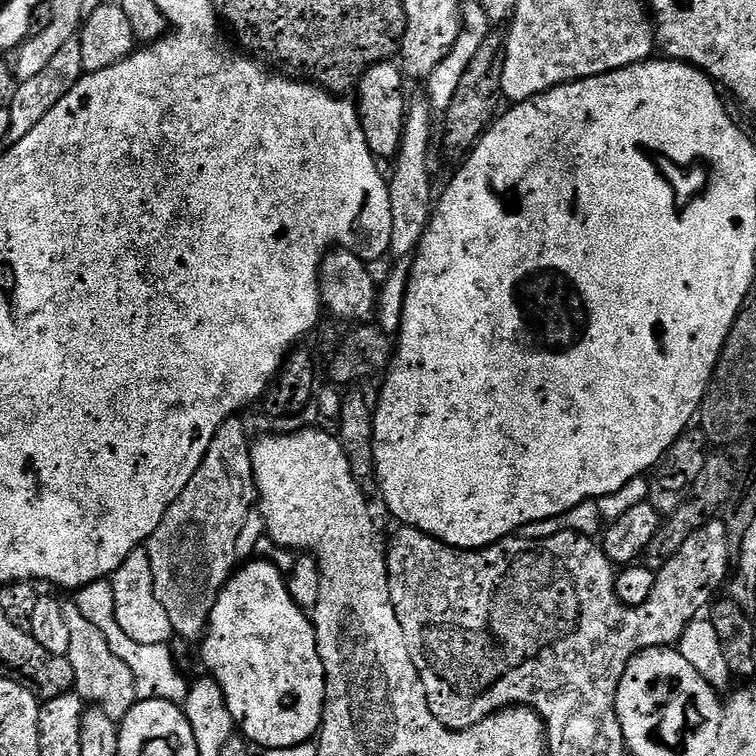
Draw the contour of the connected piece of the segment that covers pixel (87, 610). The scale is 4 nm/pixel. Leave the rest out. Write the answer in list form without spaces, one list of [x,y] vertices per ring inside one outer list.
[[[96,580],[79,589],[75,593],[74,602],[80,613],[90,622],[94,622],[98,630],[102,630],[110,650],[114,650],[114,654],[118,654],[118,658],[122,658],[122,662],[130,666],[136,679],[136,695],[139,699],[183,702],[188,697],[189,681],[184,681],[183,674],[176,669],[176,660],[172,657],[168,644],[142,646],[142,642],[134,642],[134,638],[122,634],[122,626],[118,626],[114,612],[114,590],[108,580]]]

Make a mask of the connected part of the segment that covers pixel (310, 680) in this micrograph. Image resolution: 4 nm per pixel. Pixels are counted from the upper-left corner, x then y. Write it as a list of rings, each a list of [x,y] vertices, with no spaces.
[[[252,558],[247,561],[248,564],[237,567],[233,571],[232,576],[228,579],[228,585],[218,594],[218,598],[214,604],[214,610],[208,619],[208,631],[202,637],[202,645],[204,644],[204,664],[209,673],[222,686],[222,692],[228,703],[228,709],[232,715],[232,723],[237,729],[240,728],[243,739],[251,742],[253,745],[261,744],[264,750],[269,748],[285,748],[286,746],[298,746],[299,744],[309,743],[319,733],[320,724],[324,721],[324,667],[320,661],[318,654],[318,646],[316,645],[316,625],[312,623],[309,613],[296,605],[294,598],[288,589],[288,581],[285,573],[280,572],[280,568],[276,564],[271,564],[268,560],[260,560],[261,558]]]

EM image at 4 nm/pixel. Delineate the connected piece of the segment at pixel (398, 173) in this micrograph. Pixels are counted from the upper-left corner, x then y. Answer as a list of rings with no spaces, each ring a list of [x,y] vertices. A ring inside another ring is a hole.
[[[420,95],[409,101],[405,111],[402,142],[394,158],[394,174],[389,177],[391,214],[391,246],[394,257],[413,255],[431,220],[434,211],[434,192],[430,176],[430,140],[432,138],[434,112],[427,97]]]

